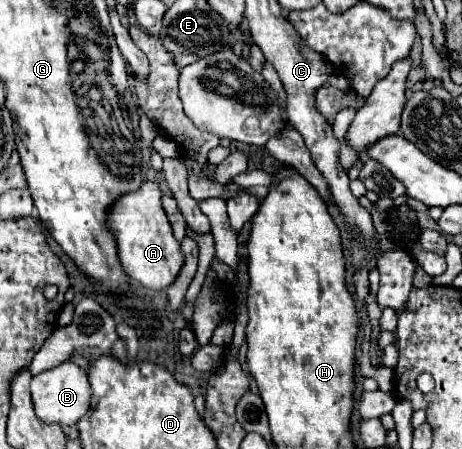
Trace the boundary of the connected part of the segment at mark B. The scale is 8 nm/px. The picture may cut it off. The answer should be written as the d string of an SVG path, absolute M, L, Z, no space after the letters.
M65 361L53 369L47 369L47 371L41 371L39 375L35 375L31 379L31 395L33 395L35 413L43 423L73 425L91 407L91 387L89 387L87 373L73 361Z

